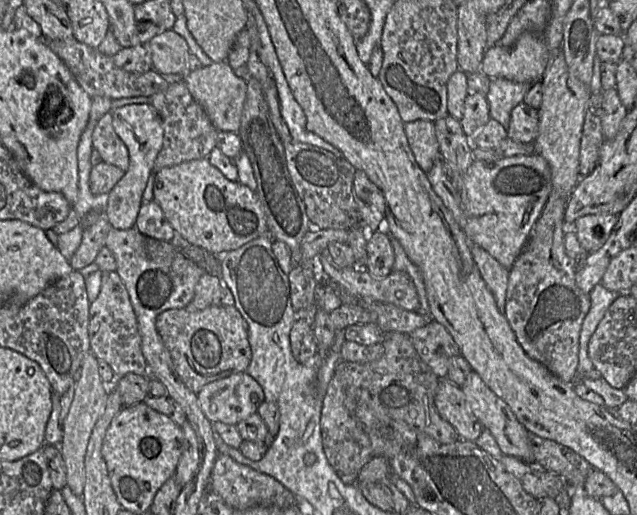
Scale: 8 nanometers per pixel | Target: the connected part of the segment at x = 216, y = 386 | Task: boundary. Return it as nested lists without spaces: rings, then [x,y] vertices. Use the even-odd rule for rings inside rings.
[[[246,371],[212,381],[197,393],[208,420],[232,425],[256,413],[264,398],[263,388]]]

